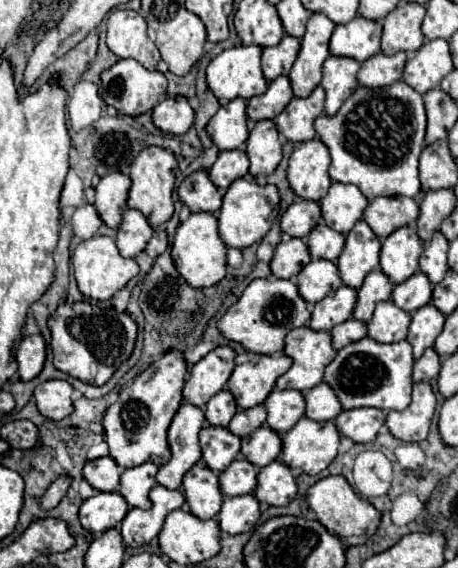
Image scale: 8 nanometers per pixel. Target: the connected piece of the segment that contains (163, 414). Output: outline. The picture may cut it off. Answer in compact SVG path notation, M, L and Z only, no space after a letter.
M168 351L164 353L154 367L142 371L134 383L120 391L120 399L108 407L104 415L104 441L110 447L110 457L120 469L136 467L146 461L156 459L156 465L164 465L170 459L168 449L168 427L182 405L182 387L186 375L186 361L182 353Z

